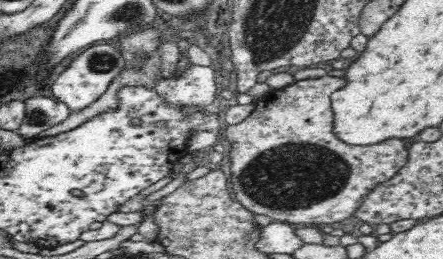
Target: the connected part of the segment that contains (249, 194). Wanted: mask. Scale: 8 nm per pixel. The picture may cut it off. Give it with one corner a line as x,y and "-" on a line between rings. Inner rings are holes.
323,76
313,79
304,79
296,81
295,83
288,85
280,90
273,90
269,95
263,96
254,103
255,109
250,115
235,125
228,125
224,129
227,143
231,146
230,158
231,161
231,189
235,192
236,200
245,207
245,209
252,212
254,215
261,215
271,218
274,222
284,222
289,224
301,224
301,225
326,225
333,224
340,221
352,218
353,215
359,210
365,197
380,184
391,180
401,168
405,168
408,163
408,150
405,148
405,141
401,139
387,139
387,141
381,141
381,144
367,145
367,146
353,146
345,144
334,133
334,113
332,110
331,96
341,86
344,86
346,81
343,77

